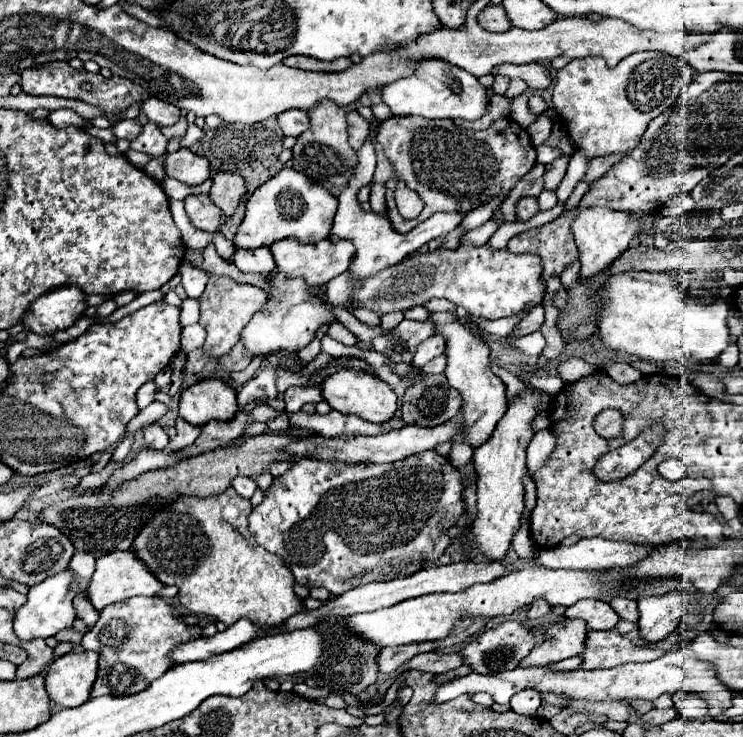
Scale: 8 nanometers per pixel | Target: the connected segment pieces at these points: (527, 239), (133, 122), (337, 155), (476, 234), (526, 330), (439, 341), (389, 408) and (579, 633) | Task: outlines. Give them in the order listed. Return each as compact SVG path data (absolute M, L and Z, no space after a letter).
M565 213L551 223L545 223L537 229L515 235L507 249L515 253L535 253L543 259L545 281L551 275L561 275L561 271L577 259L577 247L571 235L571 223L575 213Z
M123 119L113 125L113 133L119 139L129 139L129 141L135 139L141 133L141 129L143 129L143 125L137 119Z
M323 99L311 111L307 111L307 115L309 115L309 129L297 137L297 143L291 149L293 151L291 167L299 173L305 173L309 179L327 189L345 187L349 183L349 177L353 175L357 155L347 143L347 121L343 107L339 107L329 99Z
M489 219L489 221L487 221L487 223L483 223L481 227L477 227L477 229L469 231L469 233L463 237L463 241L461 241L461 243L483 245L483 243L487 243L487 241L491 239L491 235L493 235L497 229L499 229L499 223L497 223L495 219Z
M533 307L515 327L513 331L509 333L511 337L523 337L523 335L529 335L533 331L539 331L543 325L543 307Z
M431 335L429 339L425 339L423 343L419 343L413 365L415 367L423 367L425 363L429 363L433 357L445 353L445 337L443 335Z
M349 369L349 371L339 371L317 383L323 389L325 401L339 413L349 413L349 415L353 413L365 421L381 425L381 423L387 423L393 417L393 413L397 411L397 395L393 393L393 389L385 381L381 381L369 373Z
M567 619L565 625L549 625L547 639L537 645L519 665L521 667L543 667L549 663L563 661L585 651L587 625L581 619Z

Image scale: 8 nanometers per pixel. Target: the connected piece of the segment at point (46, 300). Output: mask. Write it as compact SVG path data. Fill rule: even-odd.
M61 287L61 289L55 289L47 295L41 295L39 299L35 299L29 309L25 311L23 315L23 327L27 331L33 331L33 333L39 333L39 335L53 335L55 331L59 329L67 329L71 327L85 311L85 295L77 291L79 287Z

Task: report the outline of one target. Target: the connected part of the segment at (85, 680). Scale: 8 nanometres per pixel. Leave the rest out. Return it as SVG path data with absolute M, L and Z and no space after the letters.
M71 651L49 665L45 691L57 707L79 707L89 699L95 677L95 651Z

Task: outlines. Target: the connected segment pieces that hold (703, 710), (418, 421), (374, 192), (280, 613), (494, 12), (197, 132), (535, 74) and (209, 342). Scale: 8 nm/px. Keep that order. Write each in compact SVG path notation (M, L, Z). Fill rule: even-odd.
M675 693L673 703L675 703L677 711L687 719L705 719L707 717L707 703L703 703L703 699L699 699L697 695Z
M419 375L419 379L415 379L415 383L405 391L401 417L407 425L437 427L445 421L451 421L459 411L461 411L461 395L447 383L445 375Z
M371 183L371 209L375 213L385 209L385 187L383 185Z
M229 487L221 495L203 499L179 497L173 505L159 511L151 519L151 523L147 523L147 527L143 527L143 531L135 537L133 551L149 567L149 571L155 573L157 579L161 579L163 585L177 585L181 589L179 601L189 611L209 615L225 623L227 627L243 617L251 619L251 623L259 625L261 629L281 627L291 615L301 613L305 607L303 601L293 591L295 579L291 569L283 563L283 559L259 547L253 535L249 533L247 517L251 511L253 511L251 501L239 497L233 487Z
M487 5L479 15L477 21L487 31L507 31L511 27L511 21L505 15L505 9L501 5Z
M194 123L189 125L186 131L186 134L181 140L181 148L189 148L194 143L198 142L204 135L204 132L201 128L196 126Z
M501 63L491 71L493 75L505 75L511 79L523 79L531 89L545 89L549 85L549 71L541 63L525 63L525 65L515 65L515 63Z
M211 275L205 293L199 299L201 305L201 317L199 323L207 329L207 339L203 345L203 355L207 357L219 357L231 351L231 347L237 343L243 327L249 323L251 315L259 311L259 305L265 303L265 291L255 285L243 285L229 277L217 277Z

